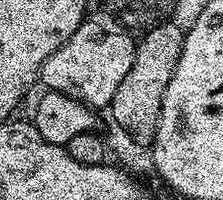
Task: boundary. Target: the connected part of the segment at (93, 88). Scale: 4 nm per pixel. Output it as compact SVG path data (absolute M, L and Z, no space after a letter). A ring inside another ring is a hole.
M82 21L70 38L58 50L51 52L51 56L47 56L39 81L48 90L78 98L87 106L108 107L115 96L115 88L119 88L119 80L127 76L133 63L135 38L124 29L108 30L97 22L89 21Z

